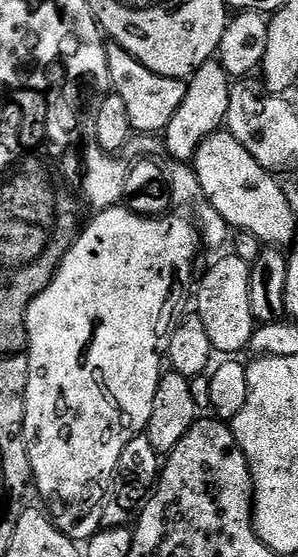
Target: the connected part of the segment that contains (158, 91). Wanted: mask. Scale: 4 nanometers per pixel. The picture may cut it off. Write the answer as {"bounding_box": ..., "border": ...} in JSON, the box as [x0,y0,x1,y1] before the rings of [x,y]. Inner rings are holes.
{"bounding_box":[105,42,186,137],"border":[[[106,42],[105,52],[107,53],[107,73],[112,94],[123,97],[134,132],[145,137],[164,132],[171,117],[175,117],[179,105],[183,105],[186,80],[163,77],[159,73],[147,69],[147,65],[143,65],[131,53],[127,53],[127,49],[123,49],[123,45],[118,43]]]}

